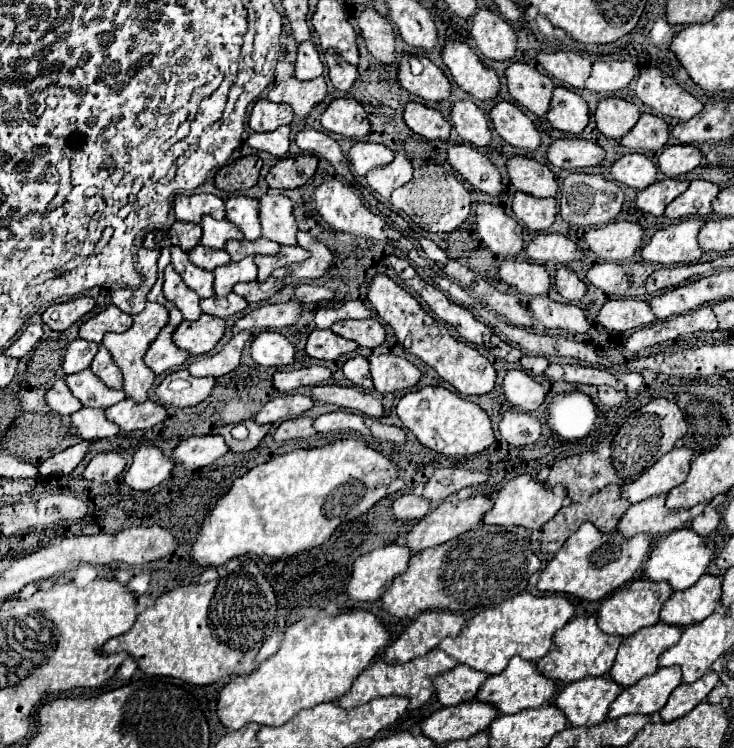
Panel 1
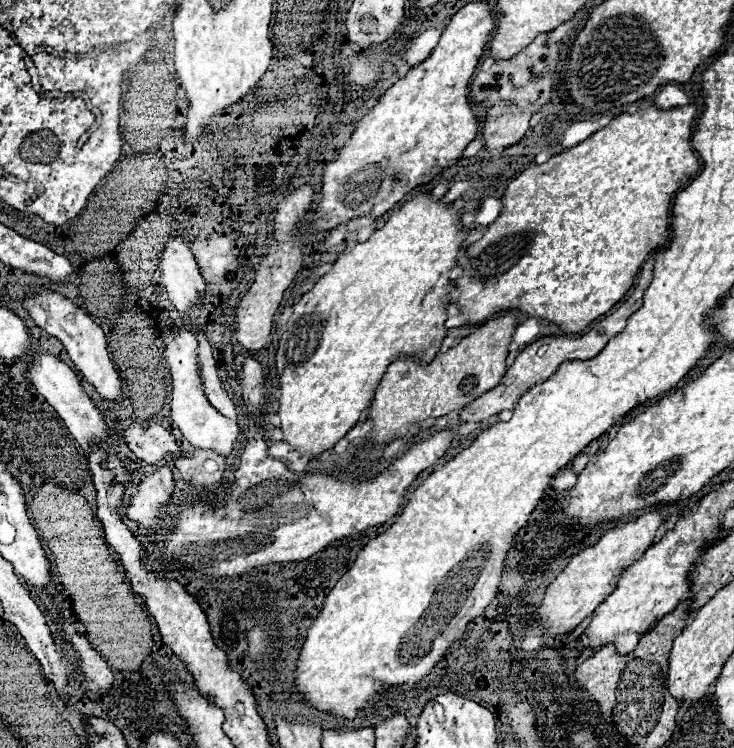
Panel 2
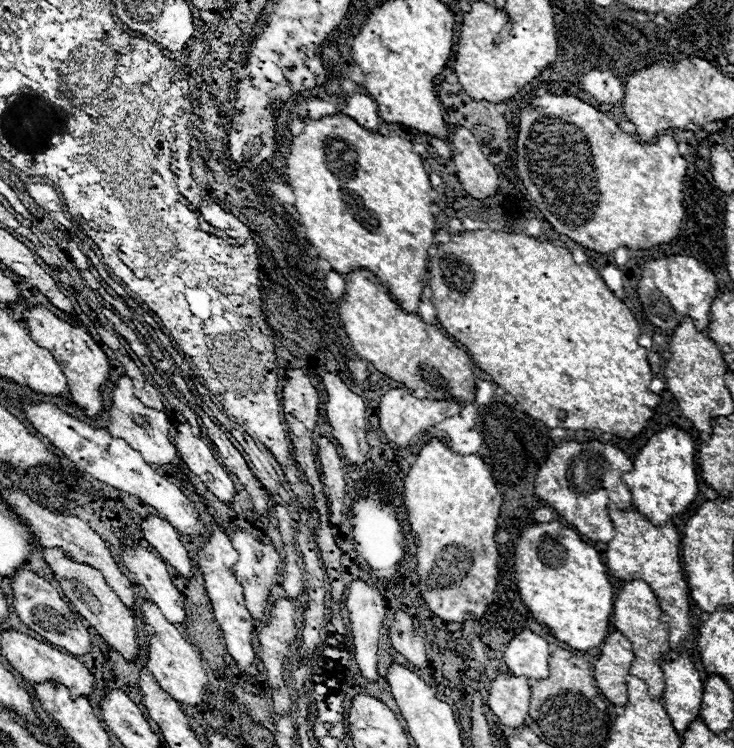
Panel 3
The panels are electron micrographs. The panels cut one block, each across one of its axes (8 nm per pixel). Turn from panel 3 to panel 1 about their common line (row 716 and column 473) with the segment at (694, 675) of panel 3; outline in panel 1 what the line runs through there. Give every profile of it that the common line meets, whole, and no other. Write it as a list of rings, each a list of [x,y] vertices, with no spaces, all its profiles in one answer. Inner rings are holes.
[[[458,664],[450,672],[434,676],[432,684],[434,684],[436,698],[442,706],[456,706],[474,700],[476,692],[480,690],[486,678],[488,676],[484,672],[476,672],[468,666]]]

